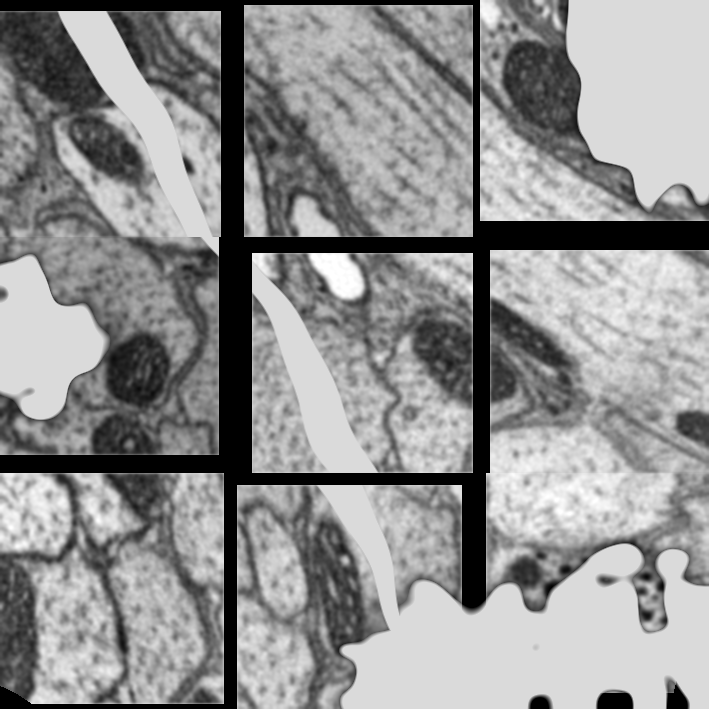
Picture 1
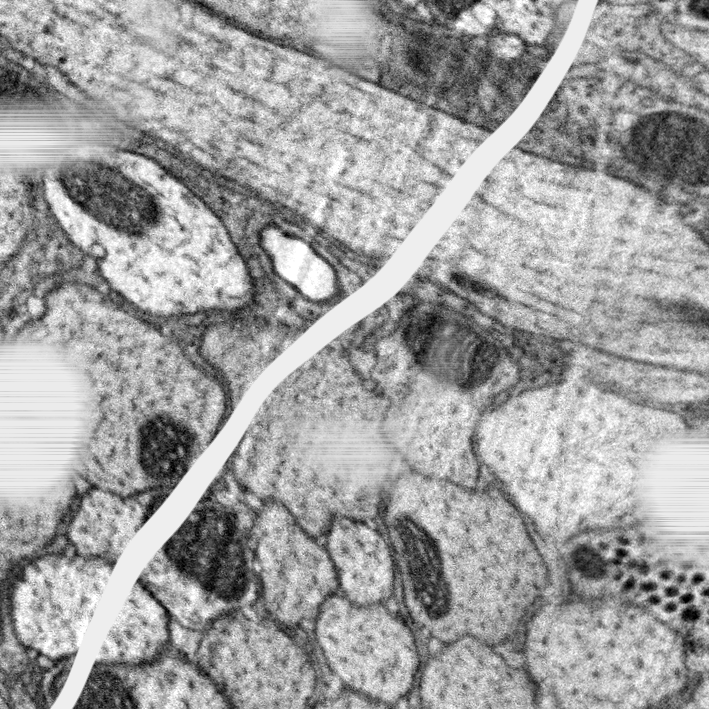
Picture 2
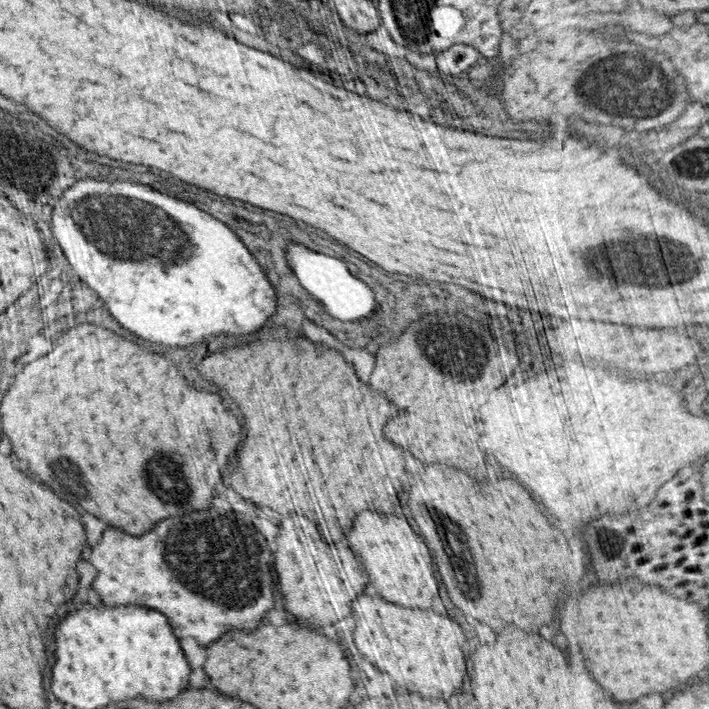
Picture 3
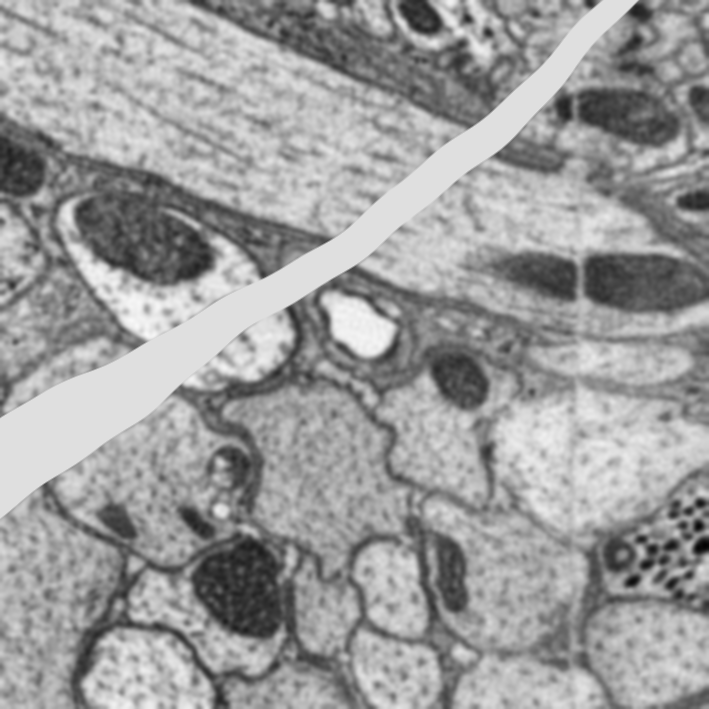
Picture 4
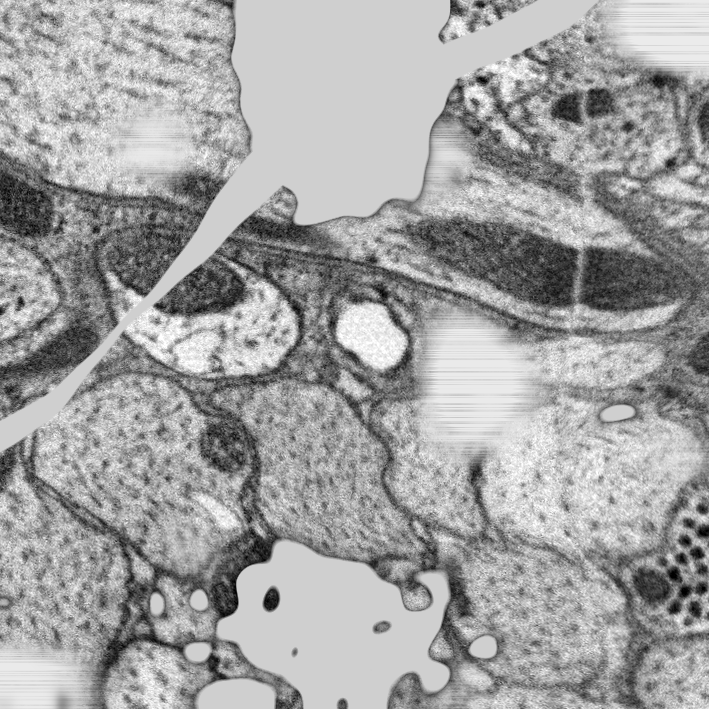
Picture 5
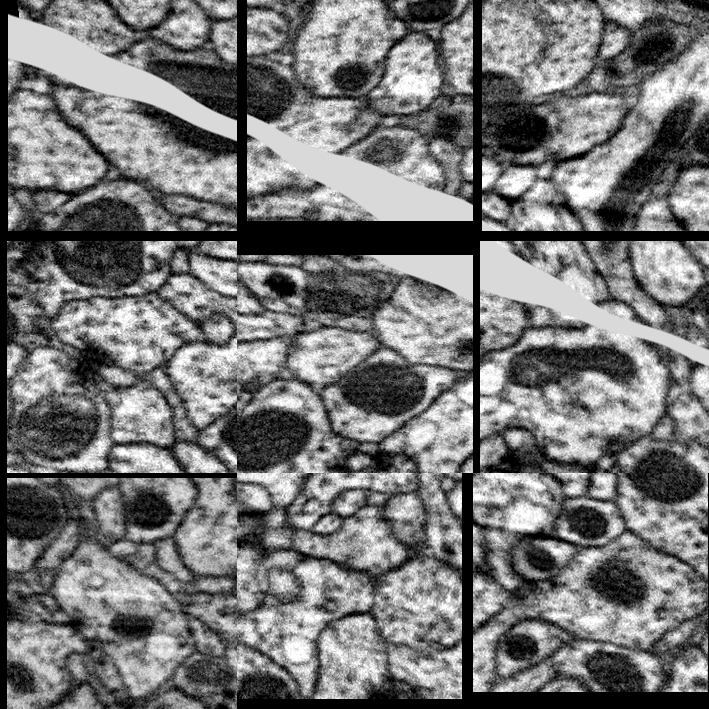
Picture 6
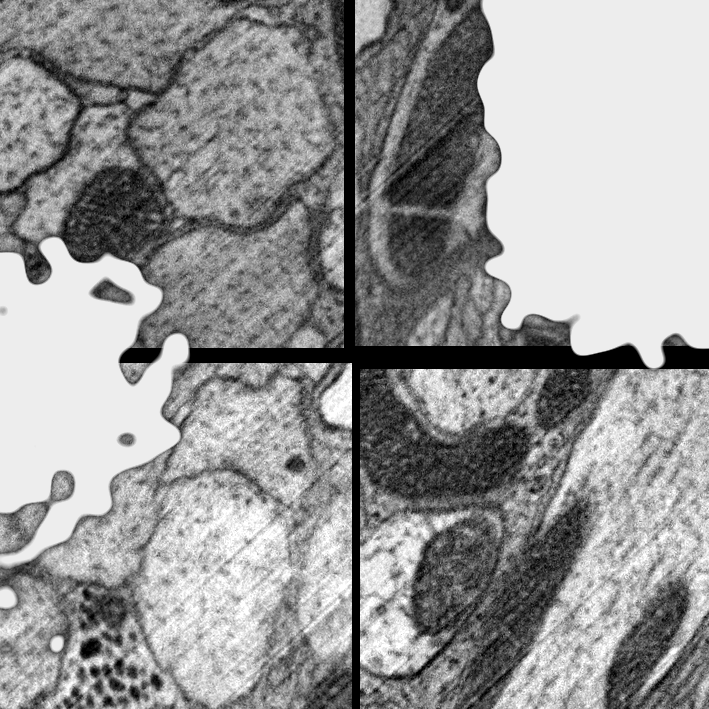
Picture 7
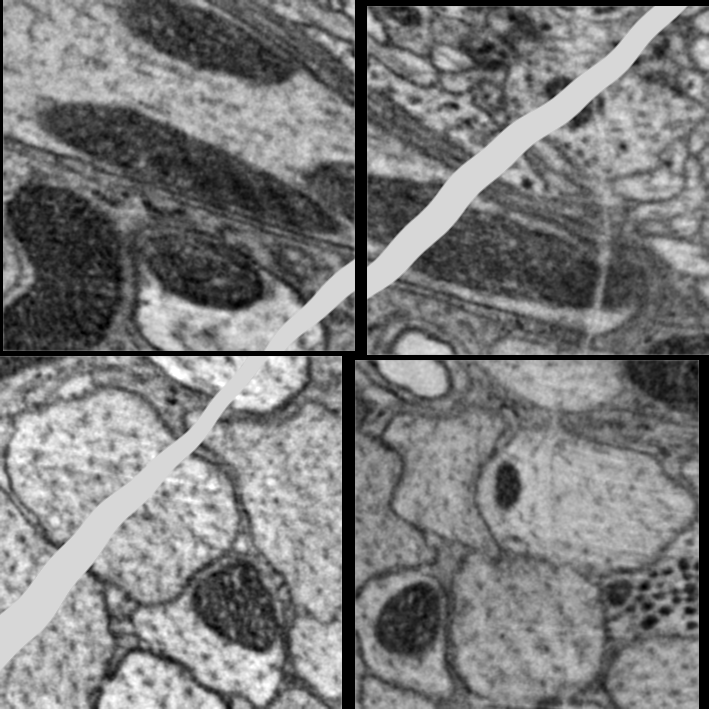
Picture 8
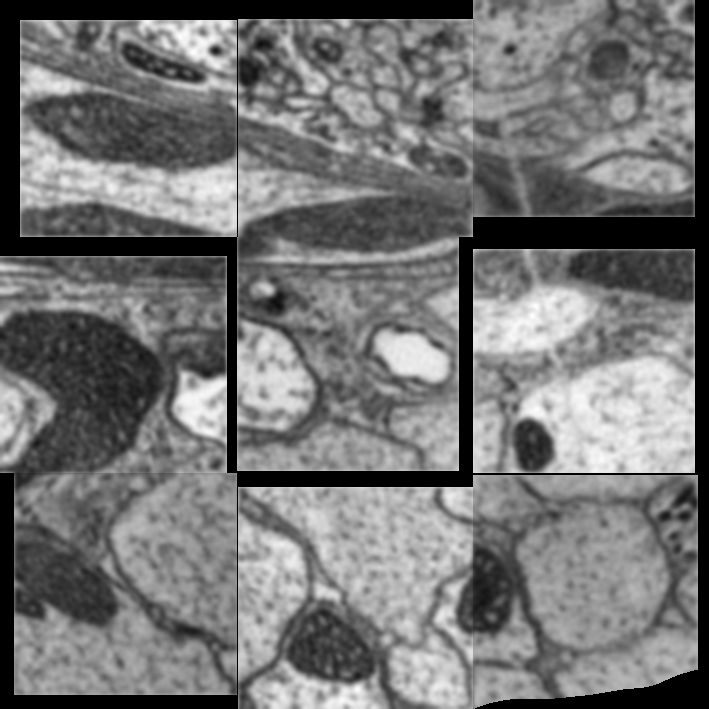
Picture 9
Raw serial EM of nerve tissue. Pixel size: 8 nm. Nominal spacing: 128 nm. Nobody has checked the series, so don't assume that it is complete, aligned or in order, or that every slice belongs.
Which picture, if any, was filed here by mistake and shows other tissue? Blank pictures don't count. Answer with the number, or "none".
6

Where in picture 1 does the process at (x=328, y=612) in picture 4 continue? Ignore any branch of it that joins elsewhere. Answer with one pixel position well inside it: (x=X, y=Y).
(x=207, y=524)

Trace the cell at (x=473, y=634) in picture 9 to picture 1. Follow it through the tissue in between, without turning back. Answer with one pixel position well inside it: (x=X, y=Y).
(x=280, y=577)

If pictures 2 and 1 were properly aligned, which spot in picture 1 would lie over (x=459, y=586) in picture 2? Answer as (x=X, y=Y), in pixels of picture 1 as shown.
(x=372, y=626)

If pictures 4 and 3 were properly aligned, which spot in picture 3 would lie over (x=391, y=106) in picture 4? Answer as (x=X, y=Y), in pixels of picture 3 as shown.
(x=397, y=127)

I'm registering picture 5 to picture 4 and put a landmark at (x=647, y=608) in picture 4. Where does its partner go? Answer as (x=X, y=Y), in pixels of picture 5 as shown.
(x=686, y=635)

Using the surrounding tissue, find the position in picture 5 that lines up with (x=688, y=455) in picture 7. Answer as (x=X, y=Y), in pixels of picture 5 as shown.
(x=44, y=55)

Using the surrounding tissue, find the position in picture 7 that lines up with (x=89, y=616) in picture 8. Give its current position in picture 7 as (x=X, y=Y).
(x=104, y=72)

